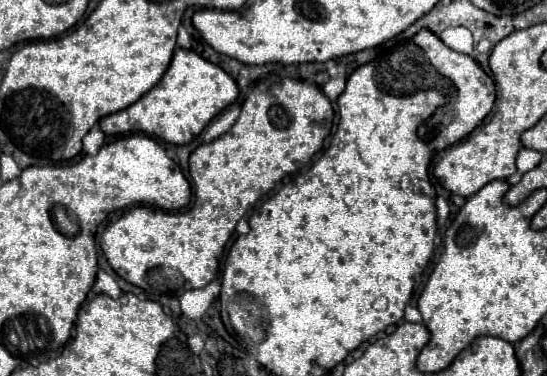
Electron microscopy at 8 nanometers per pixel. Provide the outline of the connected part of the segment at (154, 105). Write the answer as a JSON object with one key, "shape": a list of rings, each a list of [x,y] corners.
{"shape":[[[177,49],[167,73],[159,83],[141,95],[129,107],[105,115],[99,127],[107,135],[127,135],[127,133],[147,133],[155,135],[167,143],[189,143],[221,109],[231,105],[237,97],[237,83],[217,65],[205,61],[195,51]]]}

